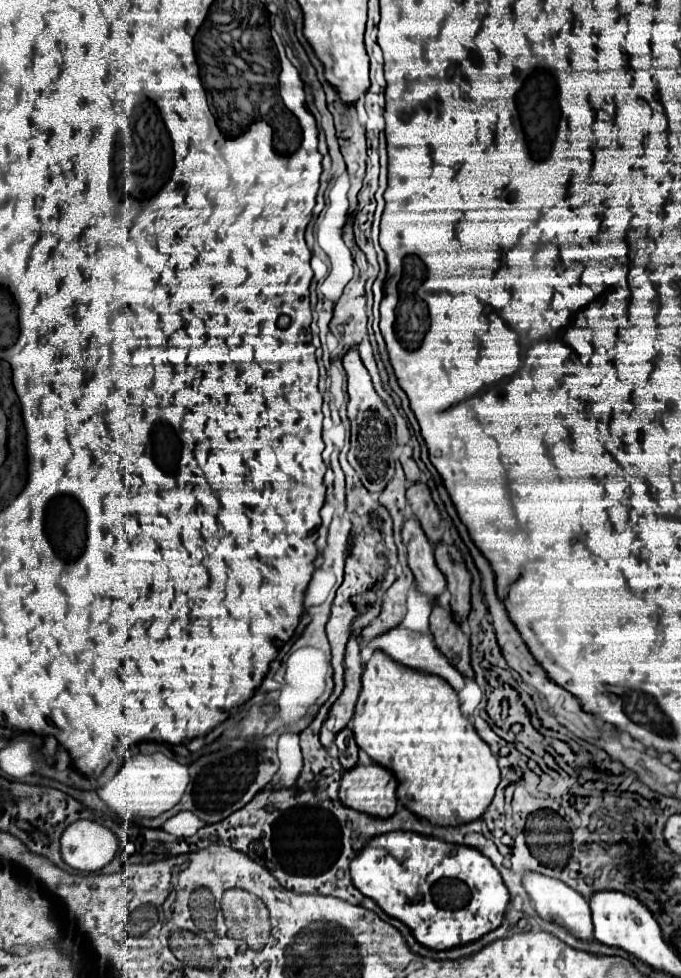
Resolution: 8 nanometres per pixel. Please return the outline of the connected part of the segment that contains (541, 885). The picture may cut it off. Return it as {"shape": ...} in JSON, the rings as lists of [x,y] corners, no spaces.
{"shape":[[[526,871],[522,875],[522,885],[524,885],[526,893],[530,895],[530,899],[534,901],[534,909],[542,919],[556,921],[558,925],[564,925],[572,935],[576,935],[580,939],[594,939],[592,923],[590,923],[590,907],[588,907],[588,901],[578,891],[574,891],[570,885],[566,885],[560,879],[542,875],[538,871]]]}

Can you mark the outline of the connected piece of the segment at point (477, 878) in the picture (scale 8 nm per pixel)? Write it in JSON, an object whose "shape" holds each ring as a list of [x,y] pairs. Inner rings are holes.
{"shape":[[[390,831],[376,835],[360,849],[350,863],[350,877],[358,891],[372,897],[390,917],[406,923],[414,937],[428,949],[450,949],[480,939],[484,933],[496,929],[502,923],[510,895],[508,889],[492,865],[478,849],[468,845],[446,843],[436,837],[426,837],[414,831]]]}

